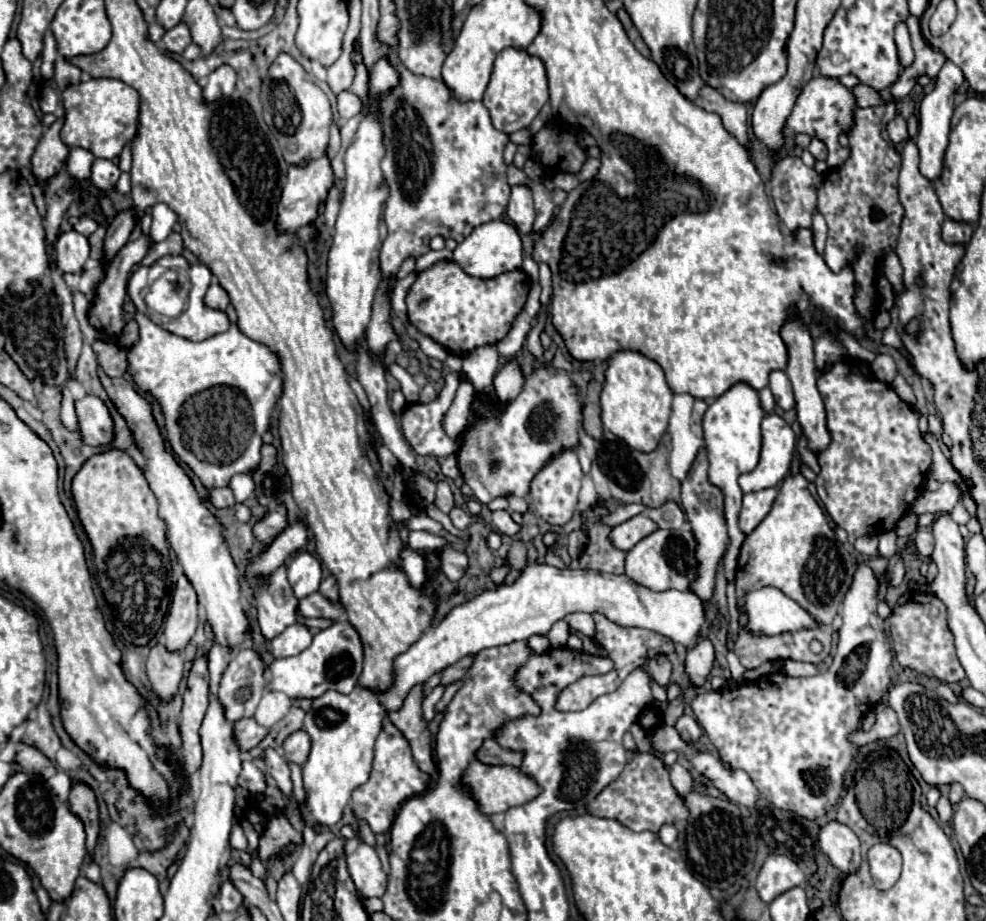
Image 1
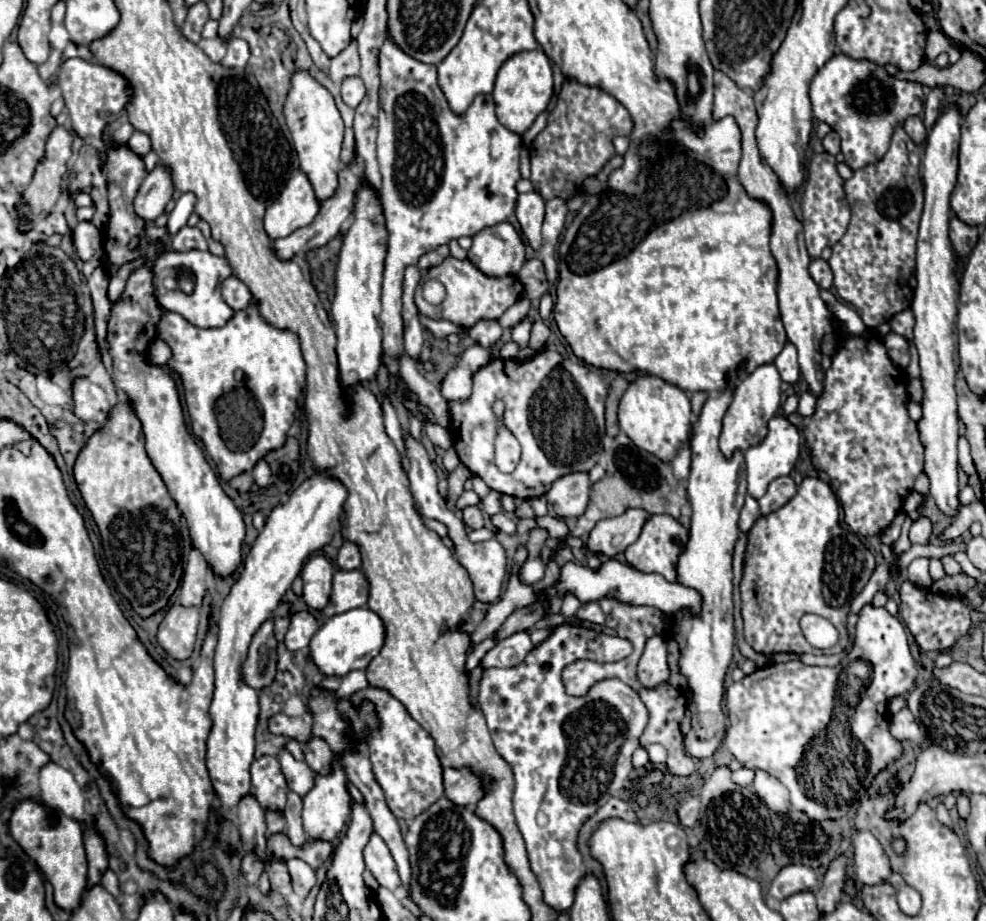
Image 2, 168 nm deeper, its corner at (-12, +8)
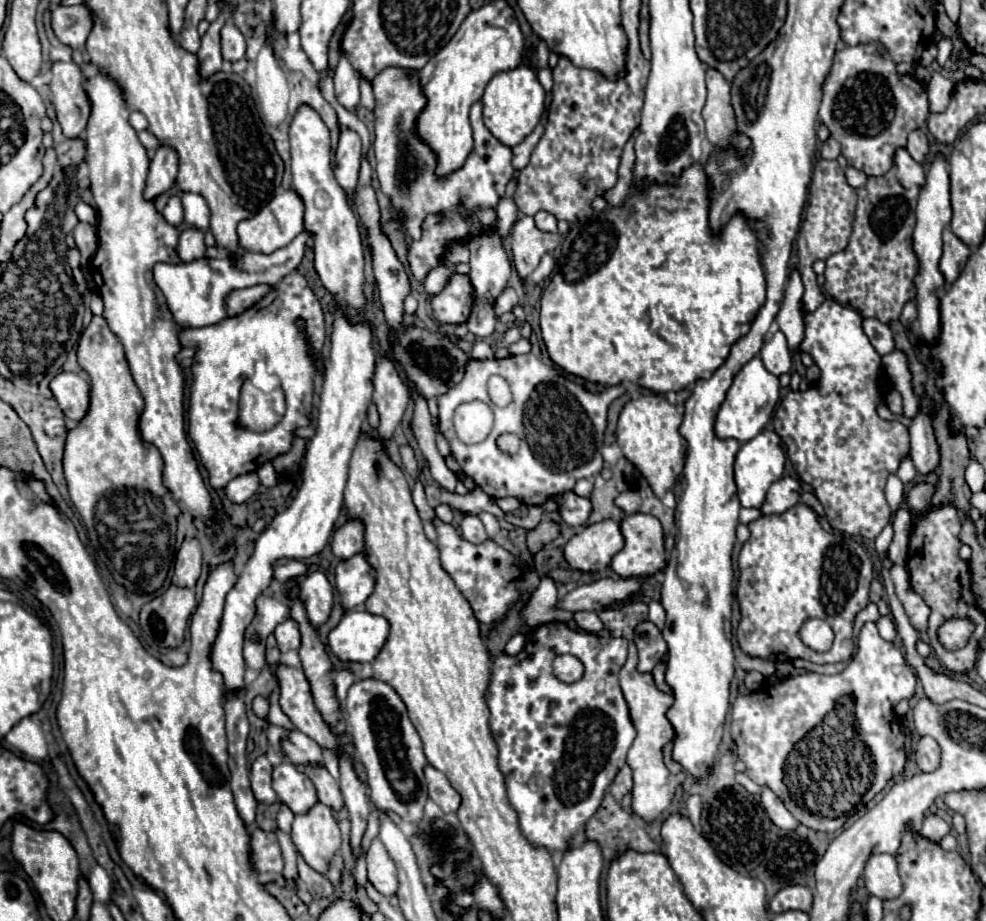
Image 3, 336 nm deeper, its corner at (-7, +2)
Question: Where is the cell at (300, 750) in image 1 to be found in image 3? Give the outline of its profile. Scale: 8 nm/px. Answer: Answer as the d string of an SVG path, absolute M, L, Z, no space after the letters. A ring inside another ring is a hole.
M304 765L304 773L312 779L316 791L318 791L318 799L332 807L334 811L340 811L344 807L344 801L342 801L342 793L340 793L340 787L338 783L330 777L330 773L326 771L326 767L322 765Z

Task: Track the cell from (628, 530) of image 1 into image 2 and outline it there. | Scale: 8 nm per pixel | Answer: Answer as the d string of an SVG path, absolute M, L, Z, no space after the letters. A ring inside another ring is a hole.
M627 509L619 517L597 521L585 543L587 551L605 555L609 559L615 557L617 553L625 551L631 543L635 543L647 517L649 515L643 509Z

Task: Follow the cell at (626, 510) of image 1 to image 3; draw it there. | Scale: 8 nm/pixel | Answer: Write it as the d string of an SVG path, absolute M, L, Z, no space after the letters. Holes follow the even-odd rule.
M545 576L539 586L522 607L520 614L533 632L542 624L550 622L567 623L573 618L573 613L558 609L558 591L553 580Z

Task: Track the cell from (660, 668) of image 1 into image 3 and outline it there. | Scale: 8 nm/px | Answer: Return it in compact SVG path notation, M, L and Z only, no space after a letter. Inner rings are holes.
M660 663L660 665L658 665L654 671L652 671L656 686L661 691L671 694L671 688L665 682L664 673L666 673L666 665L664 665L664 663Z

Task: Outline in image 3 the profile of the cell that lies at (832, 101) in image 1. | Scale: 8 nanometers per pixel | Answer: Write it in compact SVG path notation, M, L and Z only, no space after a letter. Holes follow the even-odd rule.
M878 43L844 47L836 51L834 65L822 83L822 105L818 111L818 121L822 121L830 135L842 145L842 155L846 157L848 165L854 169L864 171L866 175L882 175L890 169L894 151L906 145L906 137L910 131L922 127L928 115L928 97L926 87L914 81L912 77L902 77L896 71L894 61Z

